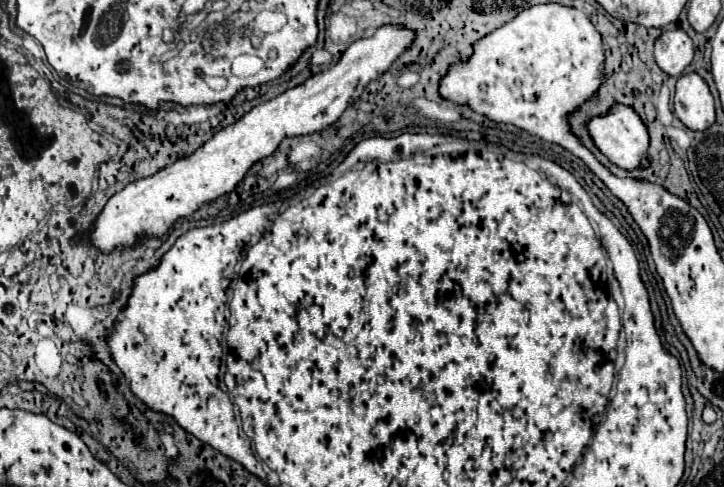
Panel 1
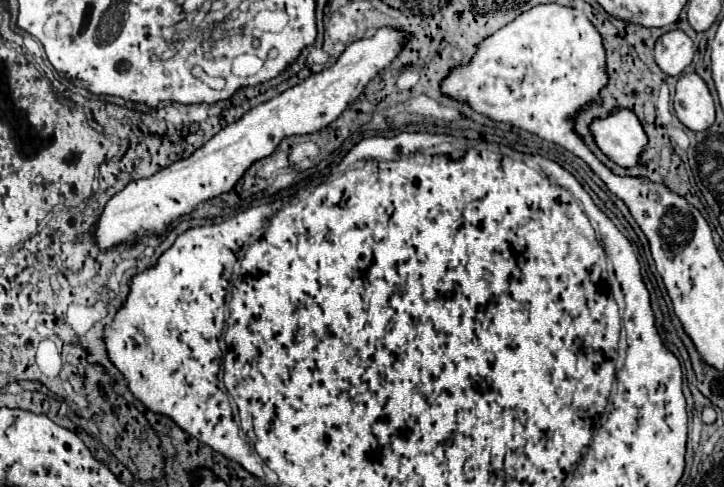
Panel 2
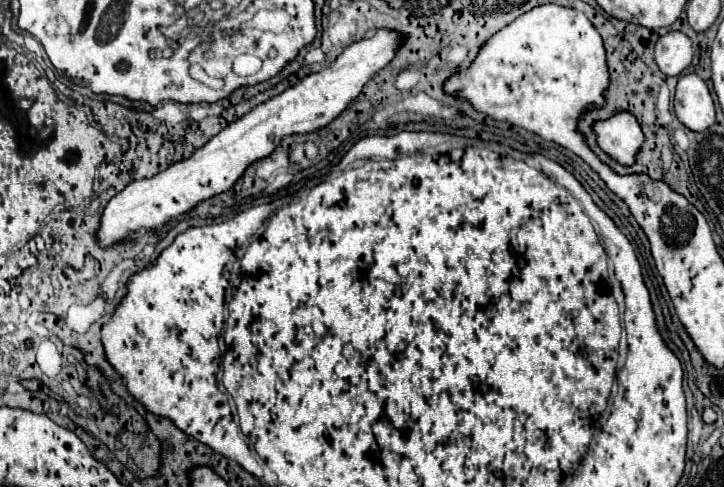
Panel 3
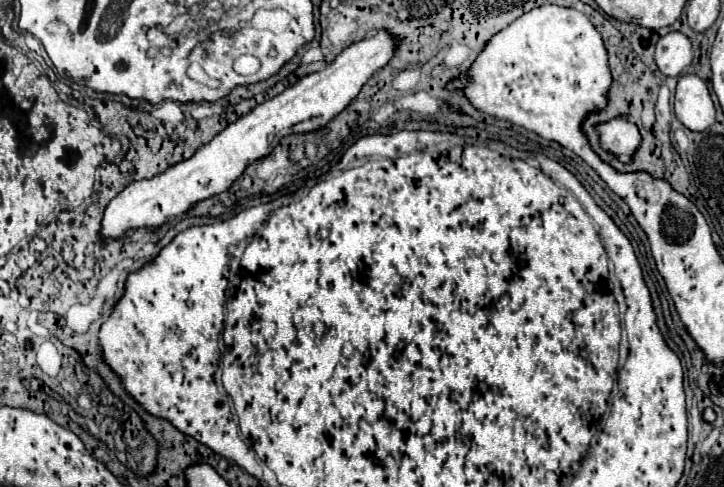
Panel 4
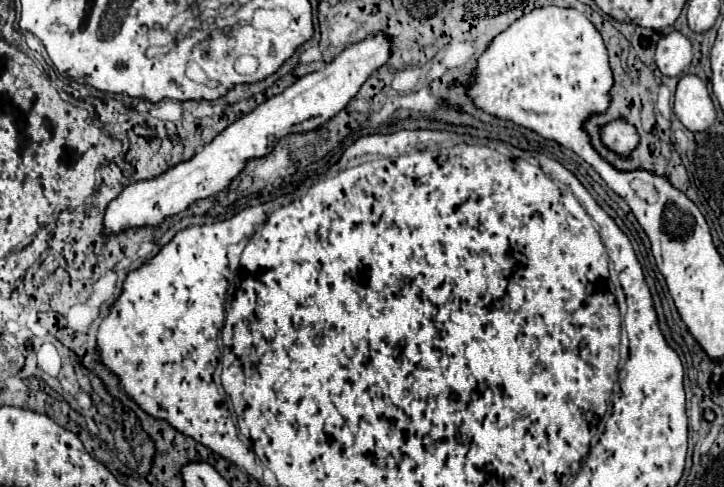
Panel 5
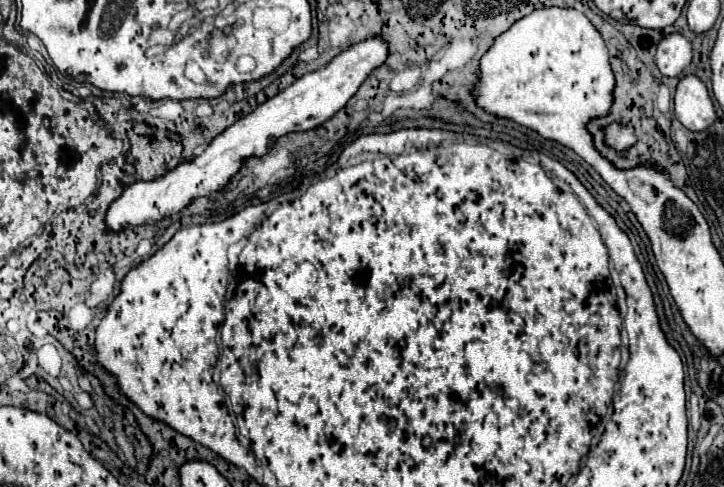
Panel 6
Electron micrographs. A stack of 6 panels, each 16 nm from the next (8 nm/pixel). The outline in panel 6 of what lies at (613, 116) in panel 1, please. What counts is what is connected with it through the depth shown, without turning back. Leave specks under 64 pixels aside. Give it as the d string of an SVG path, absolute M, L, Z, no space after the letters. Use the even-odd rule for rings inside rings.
M610 124L608 128L604 128L604 142L614 148L614 150L620 150L620 152L626 152L630 150L634 144L636 144L636 134L634 134L634 128L632 126L626 126L626 124Z

